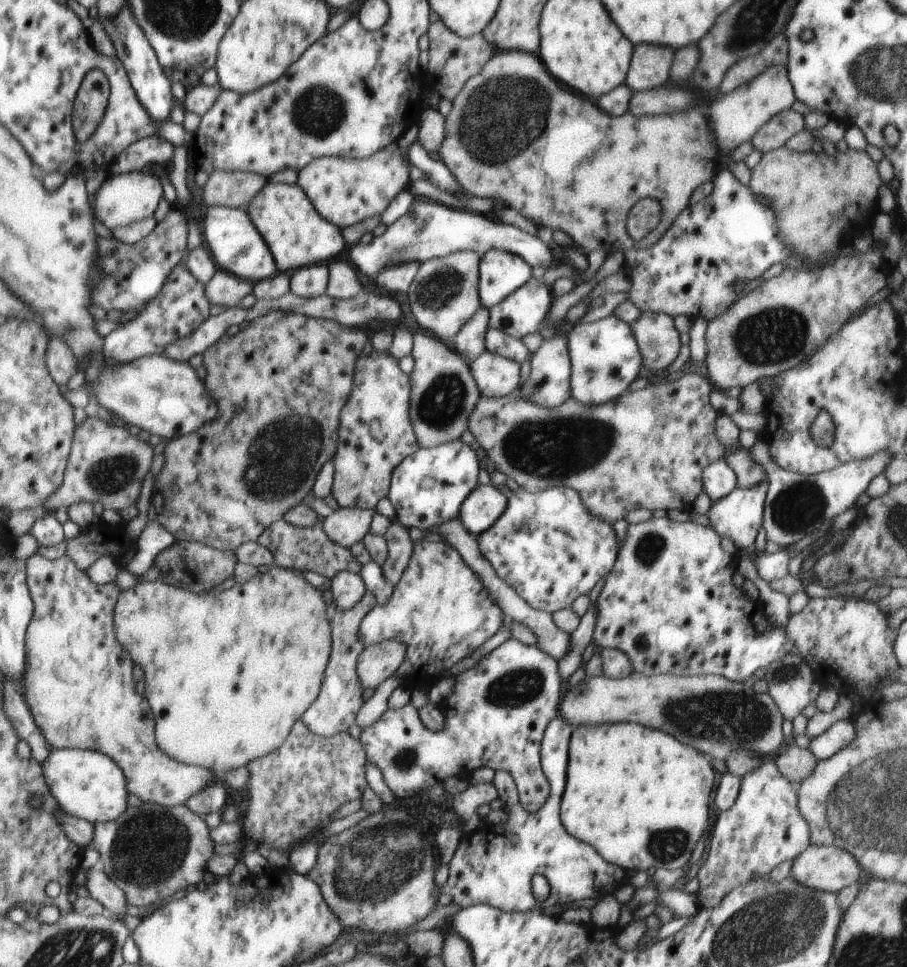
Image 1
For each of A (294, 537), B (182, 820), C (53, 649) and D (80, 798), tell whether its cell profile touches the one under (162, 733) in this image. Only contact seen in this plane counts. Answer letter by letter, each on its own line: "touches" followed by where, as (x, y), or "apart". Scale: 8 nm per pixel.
A: touches (286, 568)
B: apart
C: touches (170, 755)
D: apart

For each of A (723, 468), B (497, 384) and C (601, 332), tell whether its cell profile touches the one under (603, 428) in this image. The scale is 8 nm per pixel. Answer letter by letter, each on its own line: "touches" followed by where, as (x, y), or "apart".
A: touches (705, 467)
B: touches (498, 396)
C: touches (596, 404)

